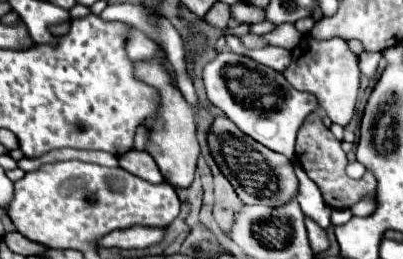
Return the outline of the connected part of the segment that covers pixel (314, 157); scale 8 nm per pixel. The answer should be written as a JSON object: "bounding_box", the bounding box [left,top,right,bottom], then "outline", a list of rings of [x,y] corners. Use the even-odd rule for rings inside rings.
{"bounding_box":[296,112,377,210],"outline":[[[312,112],[306,118],[306,122],[302,124],[302,128],[298,132],[296,156],[298,156],[300,166],[308,174],[308,178],[318,184],[318,188],[322,192],[322,198],[330,208],[338,208],[338,210],[352,208],[362,198],[372,198],[376,194],[377,180],[371,172],[366,171],[360,180],[354,180],[346,174],[348,160],[346,160],[346,154],[340,146],[340,140],[334,138],[330,128],[324,126],[322,118],[316,112]]]}

